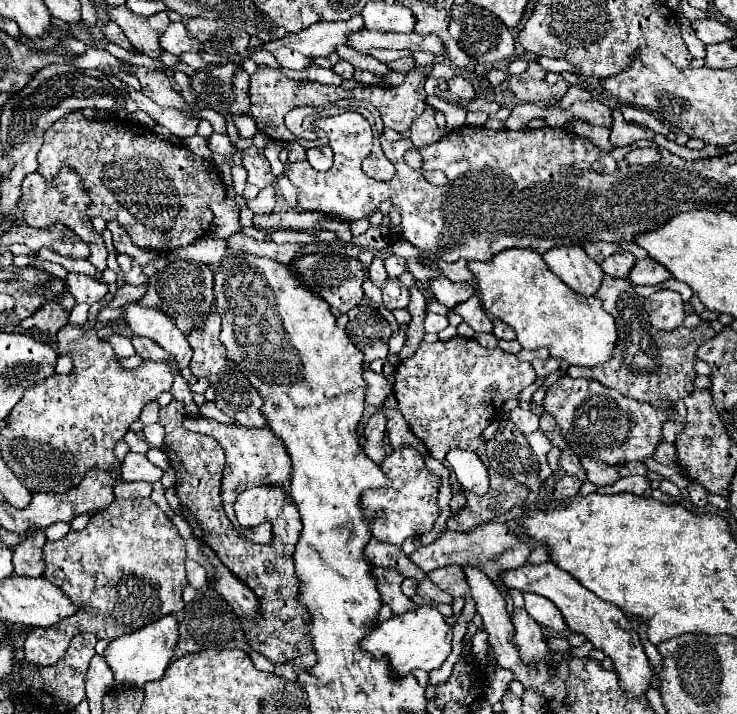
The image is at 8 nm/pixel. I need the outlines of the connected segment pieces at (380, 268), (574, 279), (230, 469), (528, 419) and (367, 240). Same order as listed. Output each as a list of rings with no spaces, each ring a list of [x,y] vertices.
[[[373,259],[373,263],[371,263],[371,269],[369,269],[369,279],[377,285],[377,287],[381,287],[385,281],[387,281],[387,271],[385,271],[385,265],[383,265],[383,261],[381,259]]]
[[[579,245],[555,247],[543,255],[551,273],[579,295],[595,295],[603,281],[603,271]]]
[[[187,417],[185,427],[189,431],[195,431],[195,433],[215,435],[215,439],[221,443],[221,447],[225,451],[225,473],[223,473],[223,485],[221,485],[223,509],[225,509],[225,513],[231,519],[234,527],[238,531],[241,530],[253,543],[270,544],[273,539],[271,523],[264,522],[256,527],[246,528],[245,531],[237,521],[235,513],[233,513],[233,503],[235,503],[239,493],[243,493],[245,489],[251,489],[251,487],[259,487],[259,485],[265,485],[265,487],[275,487],[277,485],[277,487],[283,487],[283,491],[289,491],[291,459],[289,459],[287,451],[283,449],[281,439],[273,431],[269,431],[267,427],[263,427],[263,429],[249,429],[249,427],[243,427],[243,425],[227,427],[227,425],[221,425],[213,419],[205,419],[205,417],[199,417],[199,421]]]
[[[519,407],[511,409],[511,411],[509,411],[509,419],[511,419],[525,435],[539,429],[539,417],[533,415],[533,413],[527,411],[527,409],[519,409]]]
[[[369,227],[363,235],[353,237],[351,243],[357,247],[363,247],[363,249],[369,249],[369,251],[379,251],[379,249],[385,249],[389,245],[389,241],[385,237],[381,237],[379,227]]]

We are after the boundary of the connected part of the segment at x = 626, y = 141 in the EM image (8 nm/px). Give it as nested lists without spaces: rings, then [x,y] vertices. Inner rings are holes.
[[[613,109],[613,127],[611,127],[611,143],[615,147],[623,147],[623,145],[631,145],[639,139],[653,139],[655,133],[647,127],[629,123],[623,119],[619,109]]]

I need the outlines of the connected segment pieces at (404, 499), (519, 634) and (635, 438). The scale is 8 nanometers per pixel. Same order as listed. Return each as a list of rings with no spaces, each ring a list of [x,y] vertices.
[[[409,445],[389,449],[379,467],[383,469],[391,485],[383,489],[367,489],[361,495],[361,507],[365,519],[371,525],[371,535],[379,541],[401,545],[407,537],[417,537],[431,531],[435,519],[441,513],[441,509],[437,507],[439,479],[425,469],[421,453]]]
[[[509,591],[515,601],[515,611],[511,615],[515,625],[513,643],[517,645],[519,655],[529,665],[535,665],[539,661],[549,661],[549,647],[543,641],[543,629],[529,617],[529,613],[523,607],[523,593],[521,591]]]
[[[561,377],[547,389],[543,409],[561,427],[563,439],[579,457],[591,457],[607,465],[621,465],[629,461],[647,461],[653,457],[655,447],[663,441],[663,423],[669,421],[663,409],[651,403],[641,403],[619,395],[591,379]]]

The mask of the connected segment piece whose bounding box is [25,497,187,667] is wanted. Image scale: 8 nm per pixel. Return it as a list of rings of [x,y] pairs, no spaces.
[[[115,499],[107,511],[89,519],[83,531],[69,531],[59,541],[45,543],[45,573],[43,577],[55,583],[71,601],[81,605],[81,611],[55,627],[35,627],[25,641],[25,661],[37,667],[49,667],[61,659],[69,641],[79,631],[91,631],[97,639],[117,639],[125,633],[133,633],[149,623],[155,623],[163,615],[179,613],[185,605],[181,593],[187,585],[185,577],[185,541],[179,535],[171,519],[151,499]]]

